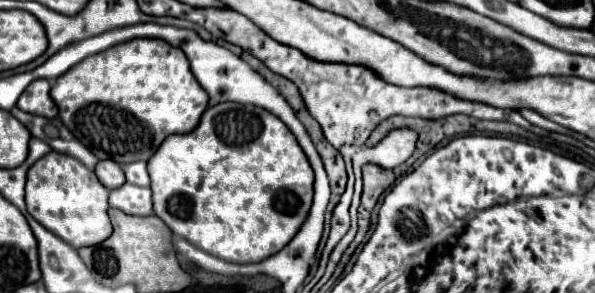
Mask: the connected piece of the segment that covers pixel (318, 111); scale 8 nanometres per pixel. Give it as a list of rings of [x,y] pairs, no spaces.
[[[290,46],[282,48],[282,50],[280,48],[272,50],[272,56],[264,56],[262,62],[272,72],[288,78],[290,82],[294,82],[298,86],[298,90],[302,94],[302,100],[304,100],[308,112],[320,124],[320,128],[324,132],[324,138],[336,150],[340,150],[346,164],[354,166],[352,170],[354,170],[356,182],[354,182],[354,186],[346,186],[346,192],[342,194],[338,206],[332,212],[330,236],[328,236],[328,242],[326,242],[326,248],[324,248],[324,258],[330,256],[334,246],[342,240],[342,236],[350,228],[348,208],[350,208],[352,192],[360,190],[360,162],[354,160],[356,150],[366,142],[366,138],[370,136],[374,126],[378,126],[388,116],[402,114],[402,116],[420,116],[420,118],[442,118],[442,116],[450,116],[450,114],[466,114],[466,116],[474,116],[478,120],[508,120],[508,122],[514,122],[514,124],[522,126],[524,130],[540,134],[540,130],[536,126],[528,124],[520,116],[520,112],[516,112],[516,110],[502,110],[502,108],[492,108],[488,104],[480,104],[480,102],[458,100],[458,98],[454,98],[450,94],[444,94],[440,90],[434,90],[434,88],[398,88],[398,86],[392,86],[392,84],[384,84],[380,78],[376,78],[366,68],[344,66],[344,64],[322,64],[322,62],[306,58],[296,48],[290,48]]]

